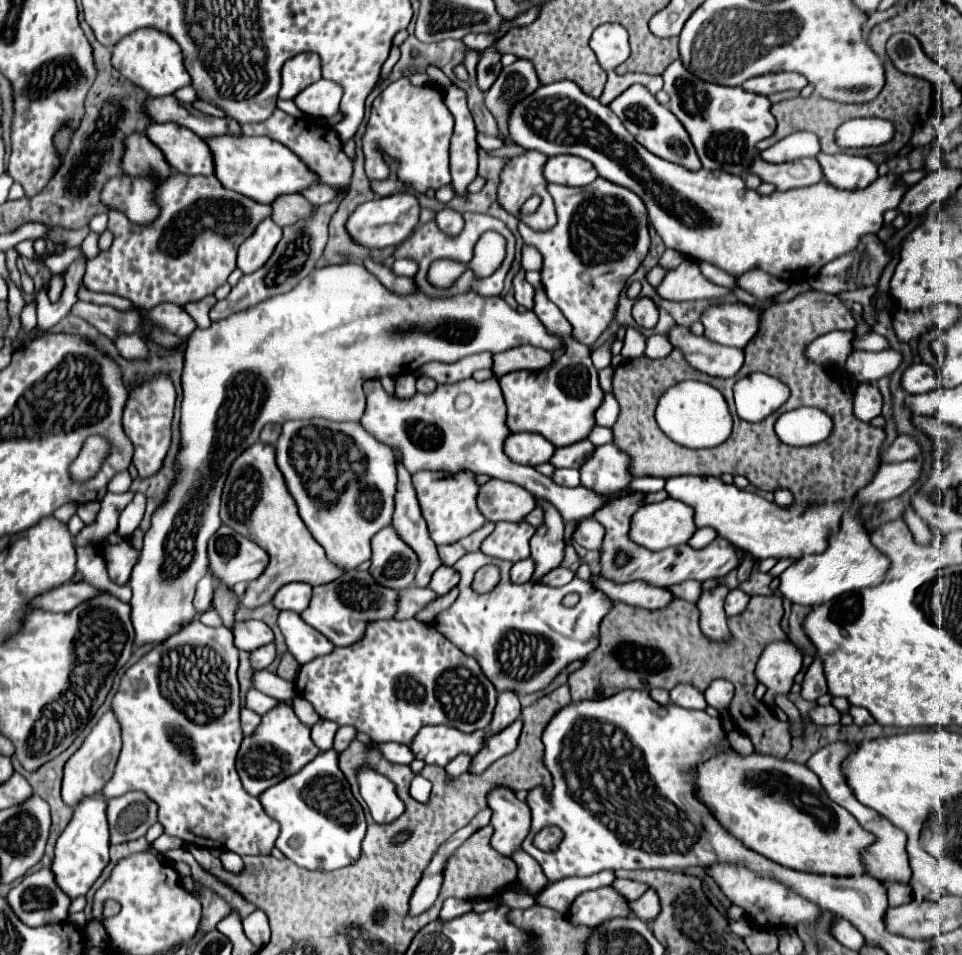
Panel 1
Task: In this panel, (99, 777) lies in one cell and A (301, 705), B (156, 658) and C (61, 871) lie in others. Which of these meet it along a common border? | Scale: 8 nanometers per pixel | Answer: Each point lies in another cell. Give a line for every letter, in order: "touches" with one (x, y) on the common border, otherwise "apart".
A: apart
B: touches (120, 749)
C: touches (86, 797)

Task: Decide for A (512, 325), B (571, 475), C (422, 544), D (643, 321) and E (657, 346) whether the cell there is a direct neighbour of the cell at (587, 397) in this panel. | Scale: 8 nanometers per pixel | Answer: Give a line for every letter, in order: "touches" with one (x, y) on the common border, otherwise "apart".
A: touches (547, 330)
B: apart
C: apart
D: apart
E: apart

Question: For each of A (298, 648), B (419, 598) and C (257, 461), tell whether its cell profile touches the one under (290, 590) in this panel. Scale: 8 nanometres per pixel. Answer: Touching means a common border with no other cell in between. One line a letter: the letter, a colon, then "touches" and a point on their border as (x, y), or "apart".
A: touches (290, 610)
B: apart
C: touches (290, 582)

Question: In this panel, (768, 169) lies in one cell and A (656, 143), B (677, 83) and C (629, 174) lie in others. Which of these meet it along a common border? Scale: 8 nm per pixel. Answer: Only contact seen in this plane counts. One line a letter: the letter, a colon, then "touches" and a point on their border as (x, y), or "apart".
A: apart
B: touches (750, 164)
C: touches (799, 186)

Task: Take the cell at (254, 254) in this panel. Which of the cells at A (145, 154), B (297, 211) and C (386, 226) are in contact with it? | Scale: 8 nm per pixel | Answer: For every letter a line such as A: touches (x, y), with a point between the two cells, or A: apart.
A: apart
B: touches (275, 222)
C: apart

